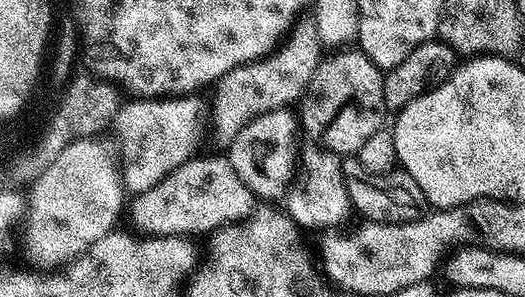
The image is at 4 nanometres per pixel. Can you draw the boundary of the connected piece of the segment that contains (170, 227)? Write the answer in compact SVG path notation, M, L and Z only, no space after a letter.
M195 155L193 160L184 162L184 166L172 170L172 174L168 174L163 180L156 182L156 186L152 186L152 190L144 190L133 197L134 205L131 208L129 205L128 216L130 212L131 218L134 219L135 226L133 225L133 227L139 233L147 236L199 238L198 236L204 235L203 237L205 237L207 234L213 234L227 225L240 224L253 215L256 211L255 194L252 190L248 190L248 186L244 186L244 182L240 182L229 159L225 155L202 155Z

